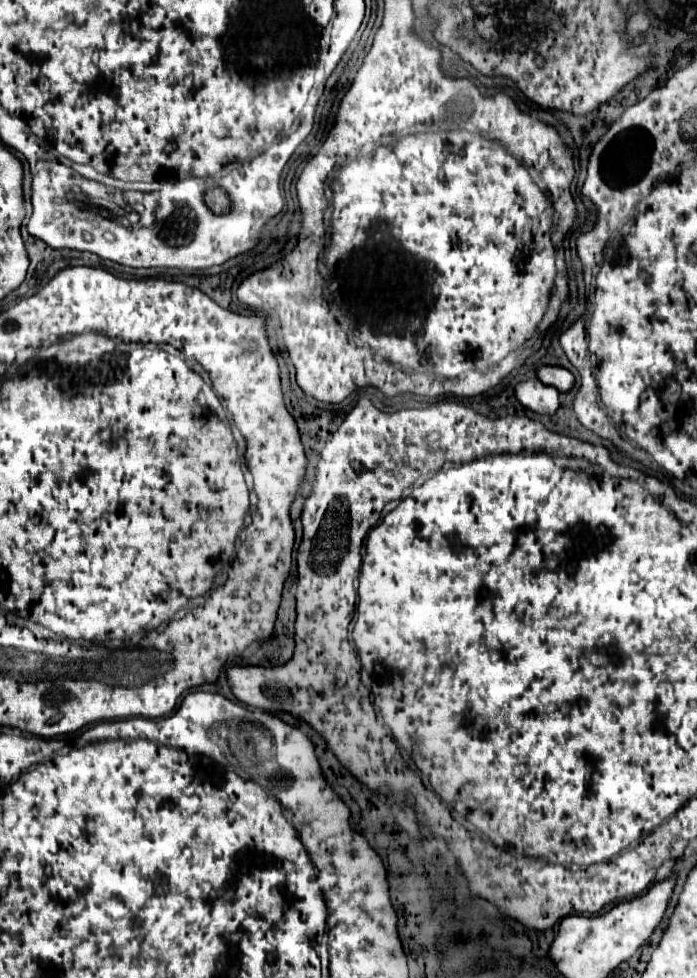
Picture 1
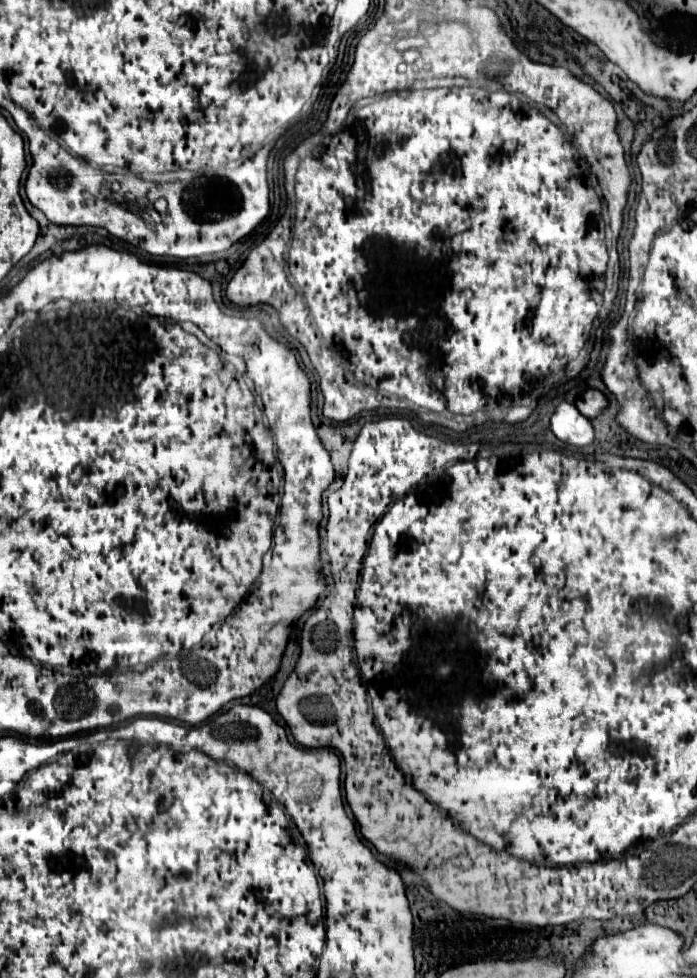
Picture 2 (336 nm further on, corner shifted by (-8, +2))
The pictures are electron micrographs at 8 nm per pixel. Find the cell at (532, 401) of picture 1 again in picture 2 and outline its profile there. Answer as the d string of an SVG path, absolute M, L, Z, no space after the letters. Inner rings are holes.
M561 402L551 416L553 434L571 446L585 448L595 440L595 432L591 422L569 402Z

